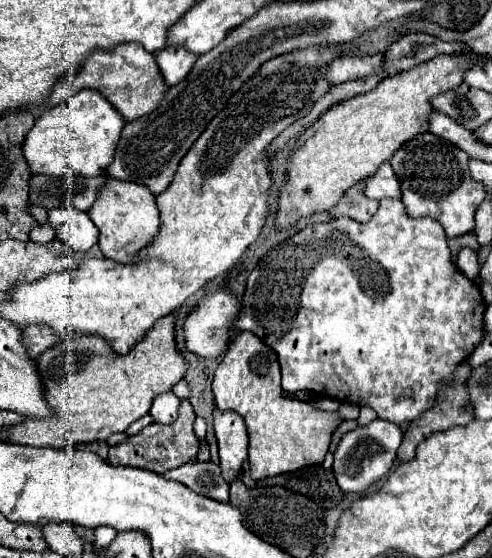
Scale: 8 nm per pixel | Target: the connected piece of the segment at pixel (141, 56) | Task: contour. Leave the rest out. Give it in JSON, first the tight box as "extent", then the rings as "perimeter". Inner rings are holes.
{"extent":[46,43,168,121],"perimeter":[[[124,43],[114,47],[112,51],[94,51],[86,59],[86,65],[74,77],[58,79],[46,105],[58,105],[80,89],[96,89],[98,93],[102,93],[126,121],[136,121],[156,111],[160,101],[168,93],[168,85],[164,83],[164,77],[156,65],[156,57],[148,53],[140,43]]]}

